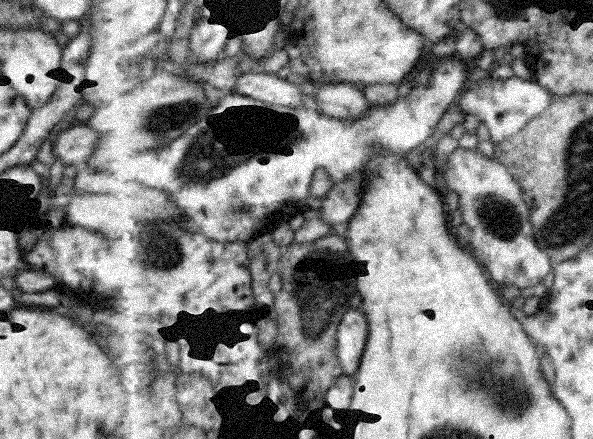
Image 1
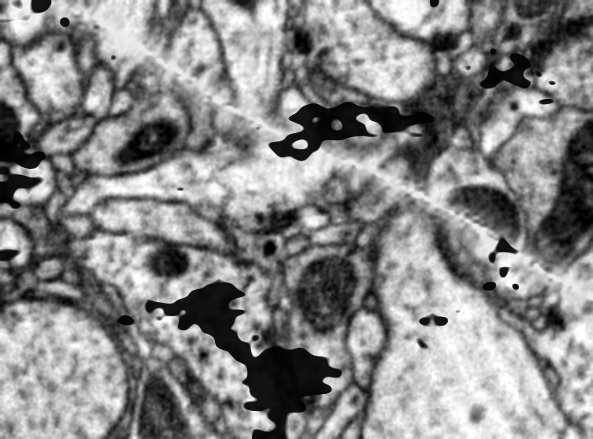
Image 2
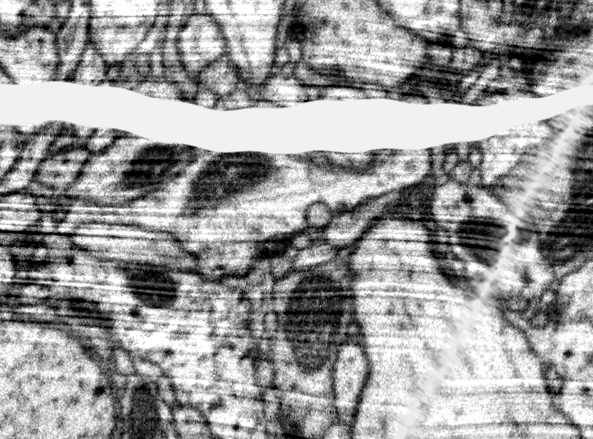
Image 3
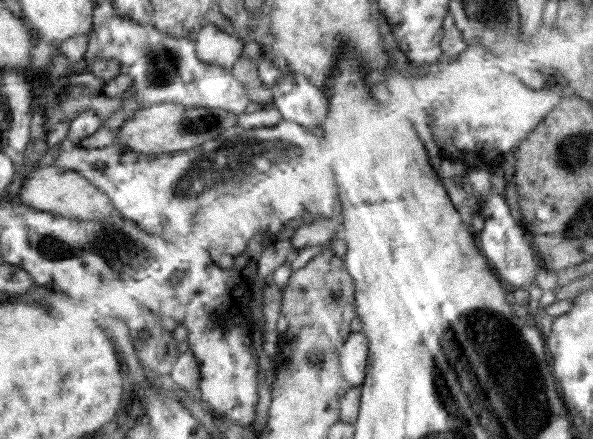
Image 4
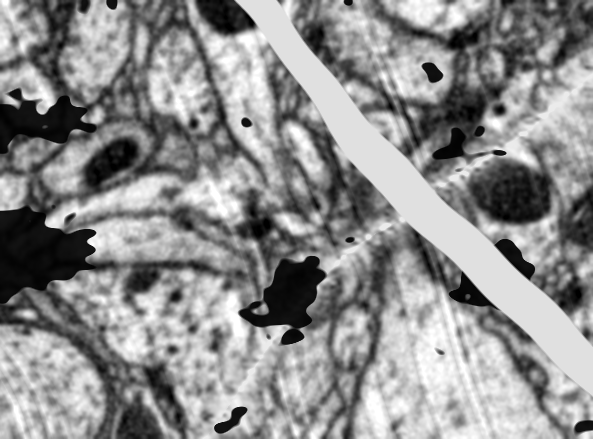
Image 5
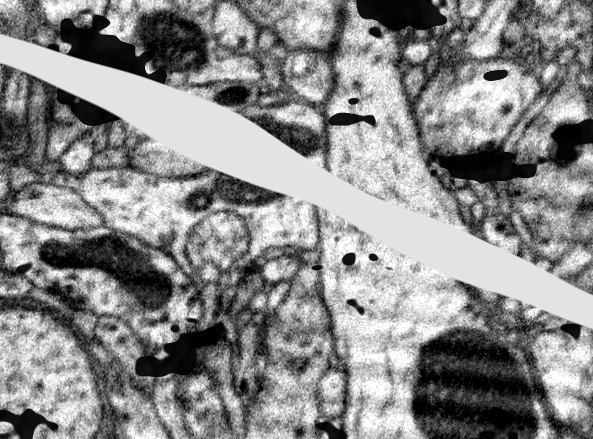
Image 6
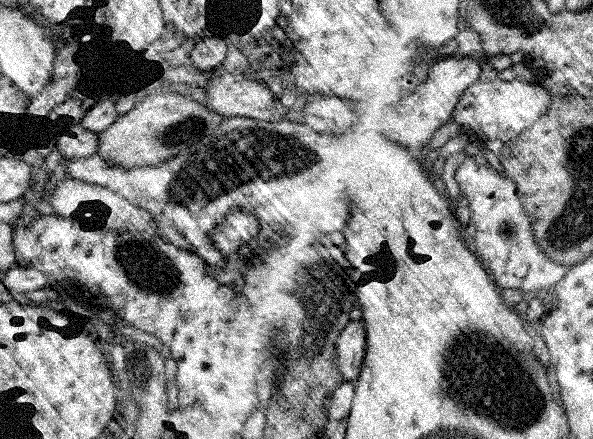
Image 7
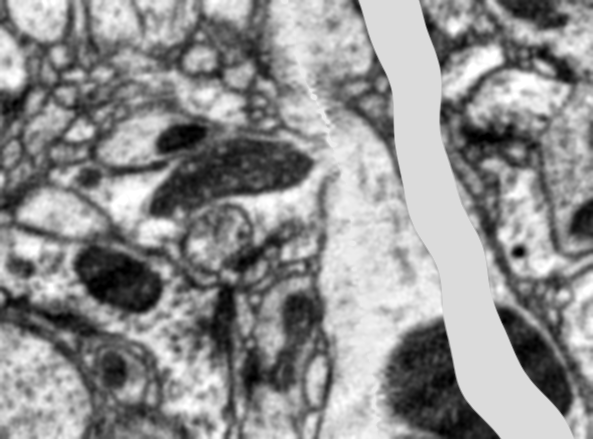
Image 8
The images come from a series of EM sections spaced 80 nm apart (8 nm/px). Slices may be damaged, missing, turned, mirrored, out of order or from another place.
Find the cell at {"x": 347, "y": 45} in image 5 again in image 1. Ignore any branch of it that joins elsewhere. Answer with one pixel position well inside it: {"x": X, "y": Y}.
{"x": 347, "y": 34}

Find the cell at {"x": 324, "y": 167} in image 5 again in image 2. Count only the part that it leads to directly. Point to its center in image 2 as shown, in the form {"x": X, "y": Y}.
{"x": 292, "y": 106}

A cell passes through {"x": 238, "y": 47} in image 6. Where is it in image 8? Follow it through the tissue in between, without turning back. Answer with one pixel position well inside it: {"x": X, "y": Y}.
{"x": 195, "y": 59}

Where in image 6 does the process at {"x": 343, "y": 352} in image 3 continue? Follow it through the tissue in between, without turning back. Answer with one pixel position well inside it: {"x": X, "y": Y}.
{"x": 334, "y": 384}

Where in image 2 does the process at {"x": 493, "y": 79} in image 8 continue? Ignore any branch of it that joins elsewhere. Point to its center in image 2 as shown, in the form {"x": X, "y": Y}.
{"x": 504, "y": 113}

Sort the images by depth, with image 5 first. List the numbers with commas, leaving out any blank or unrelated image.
5, 2, 3, 1, 7, 8, 4, 6

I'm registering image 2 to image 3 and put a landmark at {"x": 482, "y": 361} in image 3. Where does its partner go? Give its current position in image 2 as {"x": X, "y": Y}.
{"x": 483, "y": 358}

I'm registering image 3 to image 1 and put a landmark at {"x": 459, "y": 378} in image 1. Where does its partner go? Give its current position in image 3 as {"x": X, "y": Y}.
{"x": 465, "y": 401}

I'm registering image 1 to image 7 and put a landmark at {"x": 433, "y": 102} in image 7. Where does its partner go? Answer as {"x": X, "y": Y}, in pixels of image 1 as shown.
{"x": 430, "y": 98}

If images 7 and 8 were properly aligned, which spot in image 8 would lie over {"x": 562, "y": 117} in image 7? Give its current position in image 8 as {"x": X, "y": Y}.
{"x": 589, "y": 105}

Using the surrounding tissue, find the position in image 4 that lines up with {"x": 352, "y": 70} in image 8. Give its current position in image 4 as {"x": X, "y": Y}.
{"x": 369, "y": 77}

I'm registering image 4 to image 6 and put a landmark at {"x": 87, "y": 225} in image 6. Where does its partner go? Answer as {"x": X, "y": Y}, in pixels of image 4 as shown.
{"x": 86, "y": 211}

